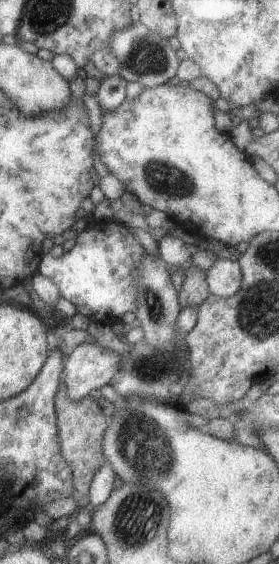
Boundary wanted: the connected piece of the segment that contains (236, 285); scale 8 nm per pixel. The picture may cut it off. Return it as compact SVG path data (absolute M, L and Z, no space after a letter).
M220 259L207 270L207 283L212 295L233 297L240 290L242 271L238 261Z

